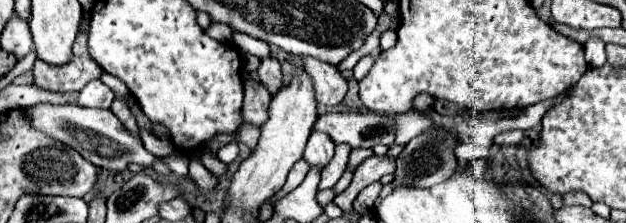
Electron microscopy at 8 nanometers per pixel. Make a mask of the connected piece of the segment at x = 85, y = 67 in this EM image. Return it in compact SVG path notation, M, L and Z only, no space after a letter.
M81 27L81 35L73 45L73 55L65 65L49 65L45 61L35 61L35 83L41 89L51 92L70 92L81 90L91 79L99 79L101 69L89 59L87 53L87 27Z

